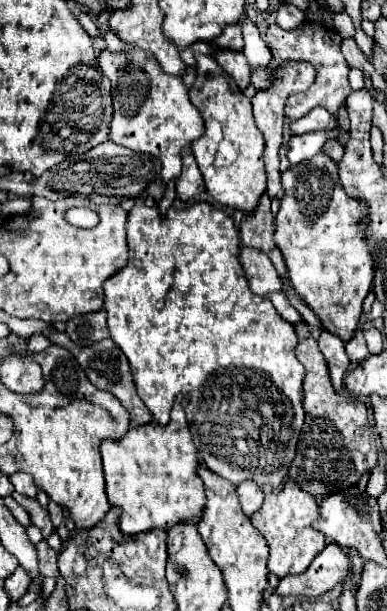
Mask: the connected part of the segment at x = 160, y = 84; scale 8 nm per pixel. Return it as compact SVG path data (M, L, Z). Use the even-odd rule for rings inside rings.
M128 45L126 53L110 53L104 51L98 57L98 65L102 73L112 83L112 101L114 115L110 123L110 141L136 151L148 153L162 161L162 181L168 183L178 179L180 173L180 151L190 147L204 133L204 121L200 111L192 105L188 97L188 89L184 87L180 77L170 77L162 73L162 67L150 53L142 53L134 45Z

